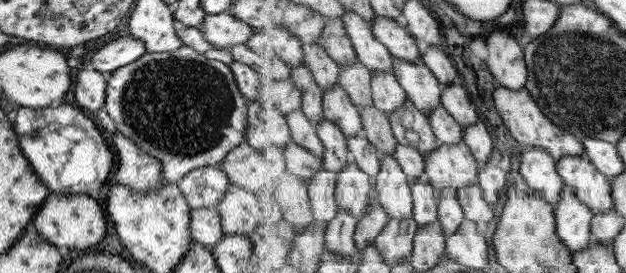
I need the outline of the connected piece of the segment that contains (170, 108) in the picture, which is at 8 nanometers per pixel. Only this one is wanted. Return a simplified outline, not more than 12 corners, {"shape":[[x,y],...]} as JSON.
{"shape":[[181,45],[109,73],[105,114],[165,183],[245,142],[229,67]]}

